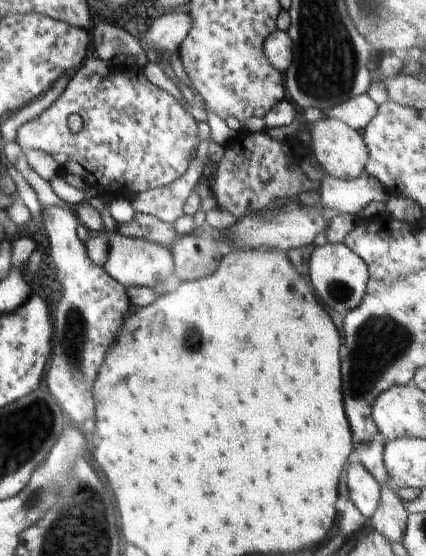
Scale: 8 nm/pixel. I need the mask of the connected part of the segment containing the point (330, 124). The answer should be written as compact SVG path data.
M326 113L324 119L311 123L310 134L312 141L311 147L315 153L315 159L321 167L331 177L341 178L342 180L353 180L358 178L364 171L364 167L369 159L369 152L361 137L356 130L342 121L331 117Z

